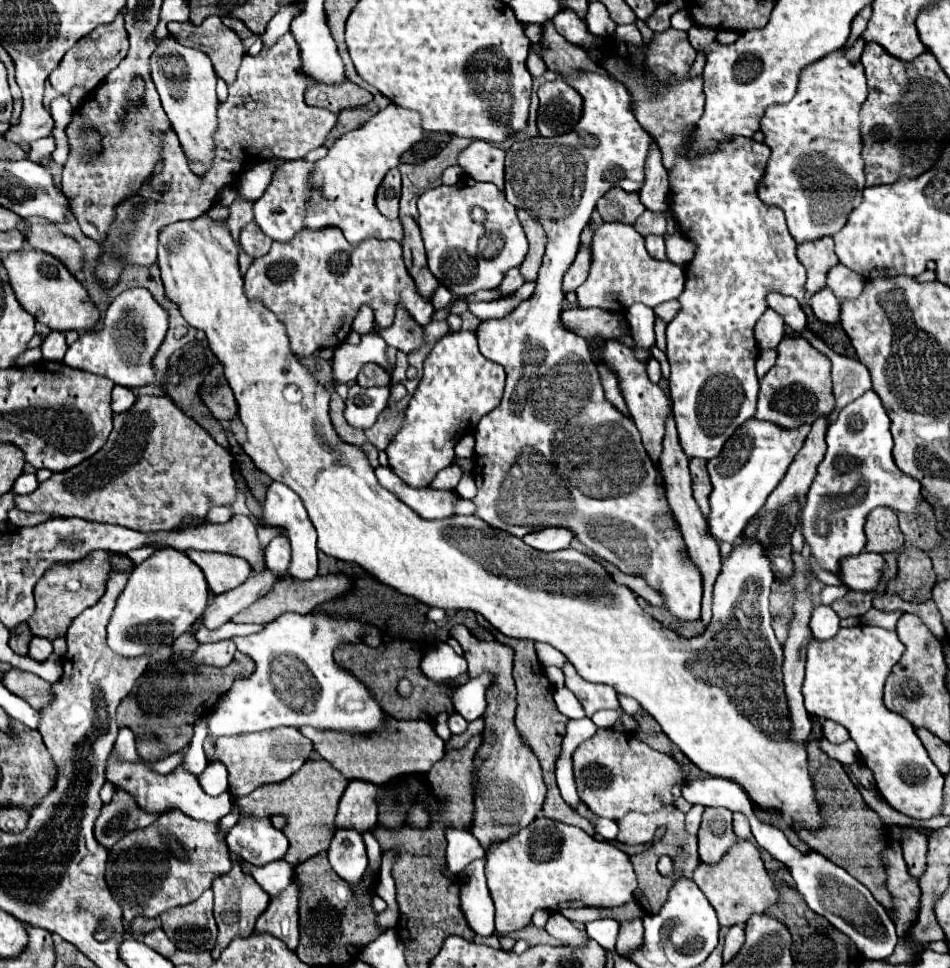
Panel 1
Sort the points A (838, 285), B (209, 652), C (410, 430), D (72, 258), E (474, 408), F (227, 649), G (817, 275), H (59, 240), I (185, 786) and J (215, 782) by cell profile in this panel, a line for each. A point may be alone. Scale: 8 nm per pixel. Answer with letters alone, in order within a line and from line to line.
A
B F
C E
D H
G
I
J

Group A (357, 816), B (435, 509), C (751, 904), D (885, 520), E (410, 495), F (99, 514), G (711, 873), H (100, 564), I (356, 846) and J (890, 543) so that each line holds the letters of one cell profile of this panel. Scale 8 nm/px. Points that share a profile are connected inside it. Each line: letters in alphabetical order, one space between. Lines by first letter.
A
B E
C G
D J
F
H
I

